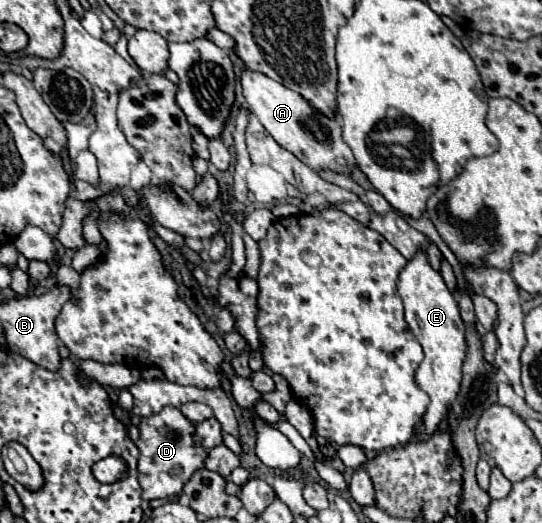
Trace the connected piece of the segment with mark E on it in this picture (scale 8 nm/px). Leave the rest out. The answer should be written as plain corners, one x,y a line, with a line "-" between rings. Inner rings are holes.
418,250
414,258
408,260
408,264
402,268
398,276
396,288
404,302
406,322
424,350
424,360
418,366
414,380
430,398
422,424
424,432
432,434
438,428
440,420
444,418
448,404
452,404
458,394
458,386
462,380
462,362
466,356
466,336
464,336
466,326
460,318
454,294
446,288
442,274
430,266
426,250

